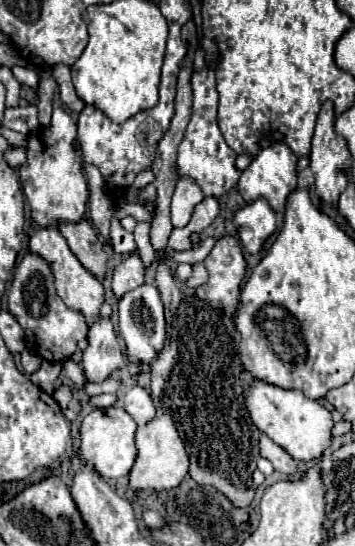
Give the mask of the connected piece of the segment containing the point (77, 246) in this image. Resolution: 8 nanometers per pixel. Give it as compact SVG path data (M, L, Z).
M58 220L58 232L66 238L70 250L76 254L82 266L102 280L106 274L108 256L104 252L104 246L98 242L94 228L86 220L80 220L78 224Z

